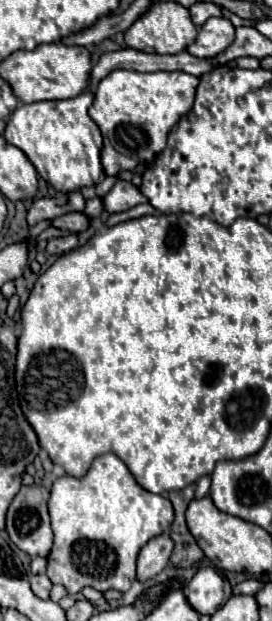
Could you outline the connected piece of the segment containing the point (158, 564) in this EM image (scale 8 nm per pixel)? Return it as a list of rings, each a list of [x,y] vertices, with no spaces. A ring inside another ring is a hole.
[[[161,534],[151,538],[139,552],[139,560],[137,560],[137,580],[145,582],[155,578],[167,564],[173,552],[173,540],[169,538],[169,534]]]

